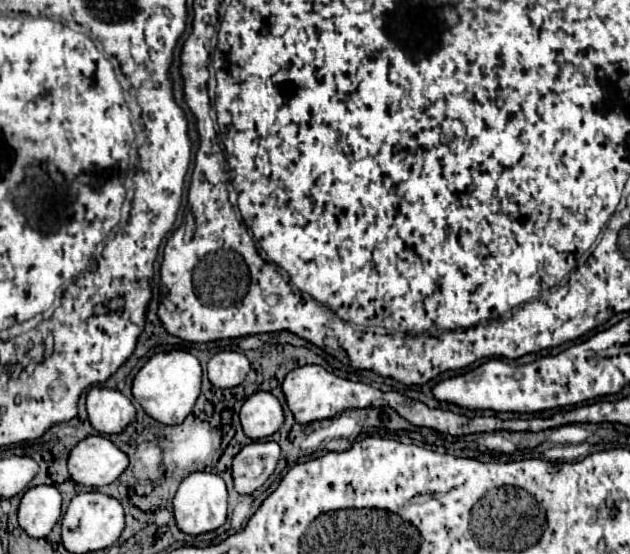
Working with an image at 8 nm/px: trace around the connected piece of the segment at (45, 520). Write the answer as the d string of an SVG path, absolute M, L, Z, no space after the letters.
M55 486L29 488L19 504L19 526L31 538L45 538L61 516L61 494Z

